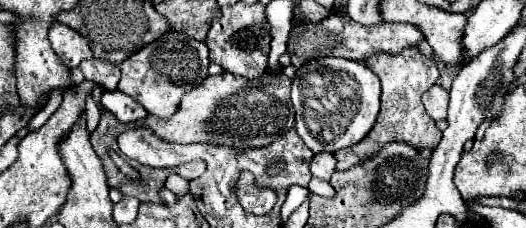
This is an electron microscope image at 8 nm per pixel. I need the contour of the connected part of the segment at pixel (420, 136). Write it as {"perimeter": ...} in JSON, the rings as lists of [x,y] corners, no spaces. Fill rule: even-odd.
{"perimeter":[[[407,48],[405,52],[401,52],[397,56],[389,56],[389,54],[369,56],[369,60],[365,60],[365,64],[369,68],[373,68],[373,72],[381,78],[381,88],[383,88],[381,112],[377,116],[373,130],[361,142],[335,152],[337,170],[349,170],[351,166],[371,160],[375,154],[379,154],[383,150],[383,146],[387,142],[405,142],[417,150],[423,150],[423,148],[435,150],[437,144],[441,142],[441,130],[435,126],[435,120],[427,116],[425,106],[421,102],[421,96],[439,78],[435,60],[425,58],[417,48]]]}

